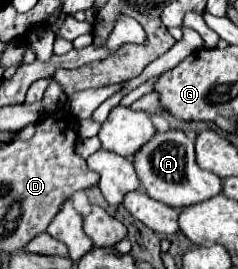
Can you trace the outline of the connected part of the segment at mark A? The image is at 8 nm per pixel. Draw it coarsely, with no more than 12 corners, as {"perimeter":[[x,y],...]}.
{"perimeter":[[156,131],[134,153],[140,187],[152,199],[188,207],[222,191],[198,167],[194,141]]}

